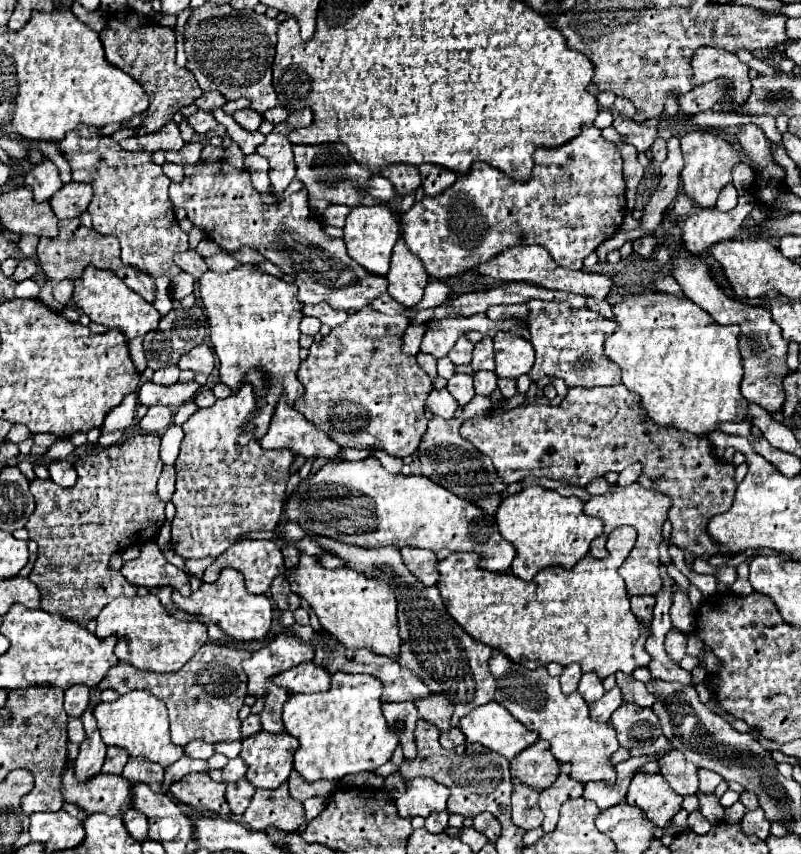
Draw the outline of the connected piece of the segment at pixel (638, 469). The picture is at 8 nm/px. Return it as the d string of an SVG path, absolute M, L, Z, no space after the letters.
M632 463L632 465L628 465L628 467L618 475L618 483L616 483L616 485L620 485L620 487L632 485L632 483L640 477L640 473L642 473L642 465L640 465L640 463Z

